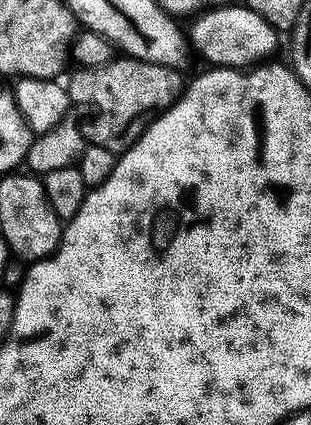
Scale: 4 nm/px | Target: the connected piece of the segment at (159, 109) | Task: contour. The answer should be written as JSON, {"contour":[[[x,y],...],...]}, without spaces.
{"contour":[[[126,56],[112,57],[111,61],[101,68],[79,68],[74,72],[76,74],[72,76],[71,82],[66,83],[67,94],[71,98],[73,114],[85,140],[97,148],[109,148],[109,152],[117,156],[128,150],[147,131],[147,125],[165,113],[185,89],[185,78],[179,75],[180,71],[176,67],[162,66]]]}

